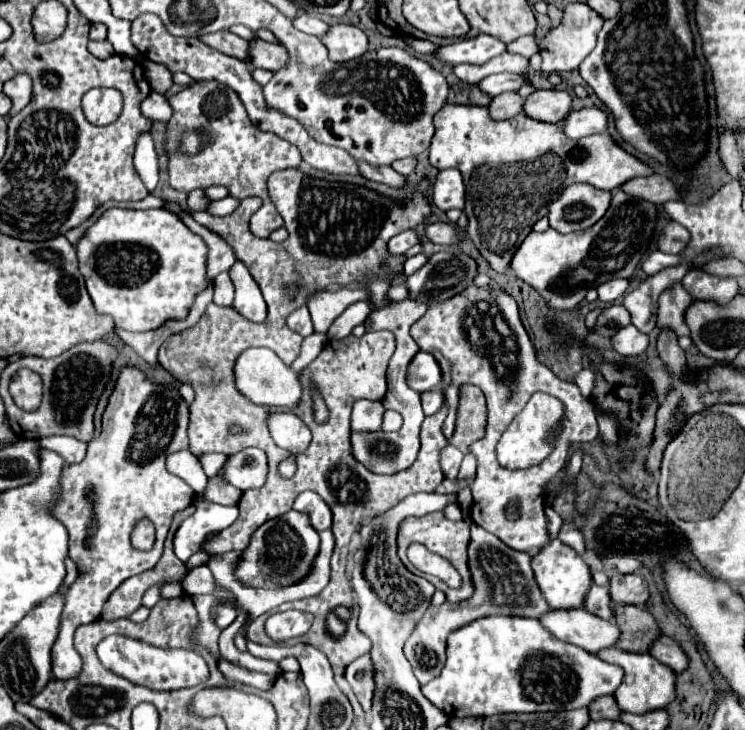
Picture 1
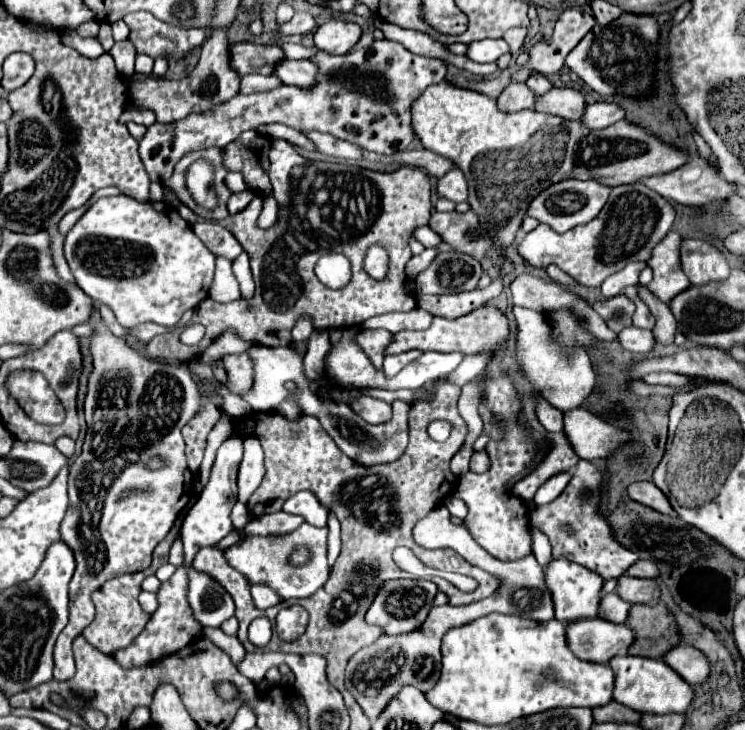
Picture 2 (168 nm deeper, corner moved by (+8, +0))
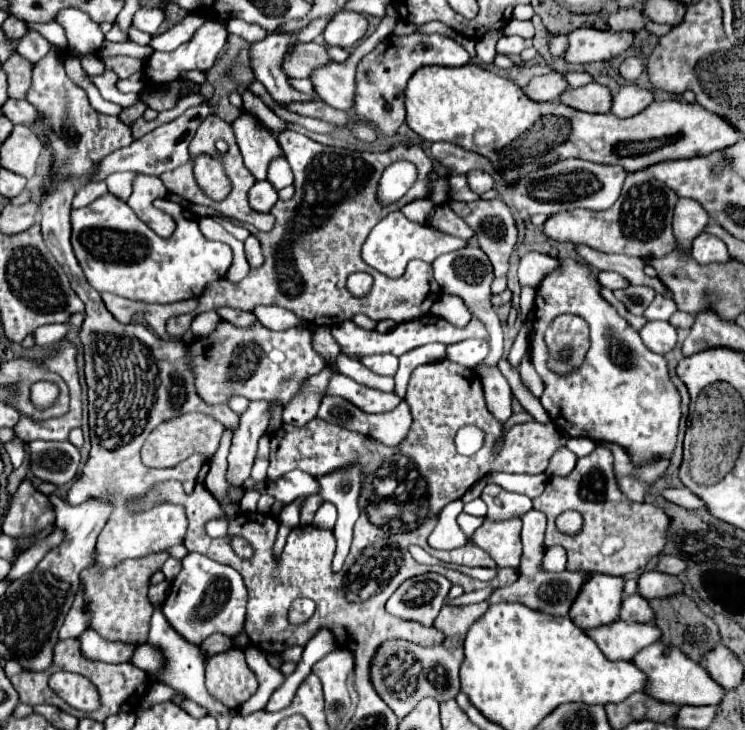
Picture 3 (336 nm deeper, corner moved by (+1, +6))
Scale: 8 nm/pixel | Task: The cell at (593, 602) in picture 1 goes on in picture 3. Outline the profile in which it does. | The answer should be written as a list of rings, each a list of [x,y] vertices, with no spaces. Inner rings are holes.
[[[633,594],[621,602],[621,614],[619,616],[625,622],[651,622],[653,610],[649,608],[649,604],[643,596]]]

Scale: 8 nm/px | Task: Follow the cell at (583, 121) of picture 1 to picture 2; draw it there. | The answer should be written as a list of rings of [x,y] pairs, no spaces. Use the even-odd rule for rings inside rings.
[[[594,102],[586,106],[586,114],[582,118],[582,122],[588,128],[606,128],[616,124],[618,120],[622,120],[626,116],[626,110],[618,104],[612,102]]]

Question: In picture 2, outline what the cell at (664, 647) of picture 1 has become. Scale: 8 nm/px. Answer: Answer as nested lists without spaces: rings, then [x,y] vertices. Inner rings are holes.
[[[676,646],[662,658],[672,670],[678,670],[678,674],[690,682],[692,686],[700,686],[710,676],[710,662],[708,658],[692,648],[692,646]]]

